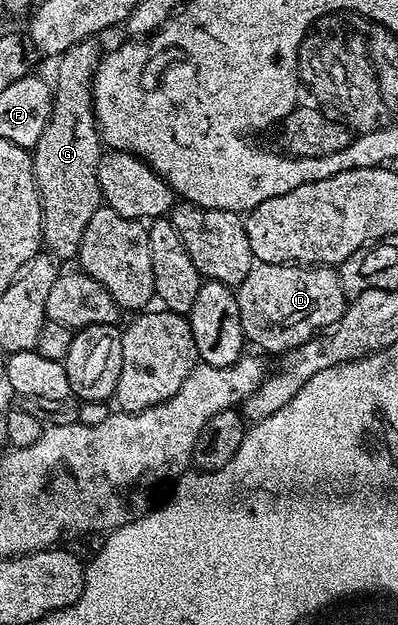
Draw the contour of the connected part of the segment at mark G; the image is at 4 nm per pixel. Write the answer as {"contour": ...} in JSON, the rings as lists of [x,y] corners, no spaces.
{"contour":[[[71,47],[59,56],[56,67],[56,100],[50,103],[50,121],[45,122],[42,137],[31,148],[32,172],[36,187],[40,191],[40,212],[42,213],[43,246],[47,254],[57,261],[75,260],[80,253],[80,242],[90,217],[102,205],[100,186],[96,176],[96,166],[102,154],[100,128],[96,126],[96,111],[92,108],[92,79],[96,75],[97,60],[88,51]]]}

